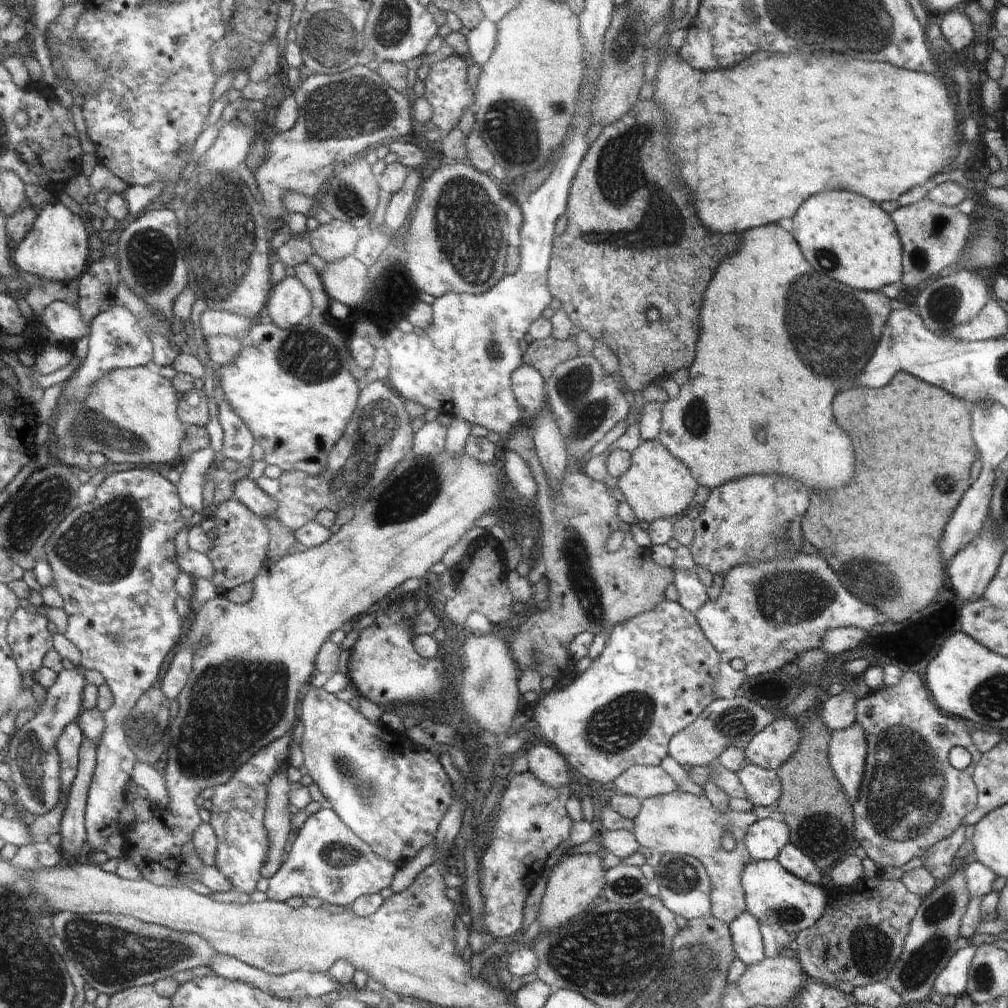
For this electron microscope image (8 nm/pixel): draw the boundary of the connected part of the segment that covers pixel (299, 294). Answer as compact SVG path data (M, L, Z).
M287 277L276 283L273 294L270 294L269 305L266 306L272 324L282 329L300 324L310 310L312 298L299 277Z

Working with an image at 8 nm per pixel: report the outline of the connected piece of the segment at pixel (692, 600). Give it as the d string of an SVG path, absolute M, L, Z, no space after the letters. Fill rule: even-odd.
M675 569L674 582L682 608L694 614L709 601L707 588L694 570Z

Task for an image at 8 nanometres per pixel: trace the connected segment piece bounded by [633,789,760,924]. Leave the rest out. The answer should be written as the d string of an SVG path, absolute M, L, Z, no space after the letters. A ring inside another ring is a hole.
M676 789L672 793L650 796L641 801L640 812L633 819L633 834L641 847L652 848L662 855L675 853L700 860L708 868L709 878L712 880L712 915L729 924L745 910L740 876L746 864L752 861L745 846L745 837L750 826L759 819L752 811L736 812L730 809L728 812L718 812L705 795L696 796ZM726 830L730 830L730 834L736 838L736 846L731 851L722 843L722 834Z

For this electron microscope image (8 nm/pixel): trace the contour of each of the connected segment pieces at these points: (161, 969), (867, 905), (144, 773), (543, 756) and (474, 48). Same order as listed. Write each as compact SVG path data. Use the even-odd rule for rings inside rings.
M63 911L53 913L53 927L66 943L68 956L84 974L86 982L96 993L107 993L110 998L126 988L152 985L179 971L209 967L212 959L208 956L218 956L212 944L198 934L179 932L126 914Z
M878 875L860 880L856 887L834 886L830 892L830 906L821 920L815 926L799 931L794 937L798 944L796 959L801 963L806 979L836 986L845 981L854 987L883 982L892 966L900 960L905 939L909 937L909 926L920 908L918 895L909 891L900 879L883 879Z
M136 762L132 773L133 786L141 786L147 790L149 800L154 805L166 807L169 803L169 793L165 775L159 774L152 766Z
M538 744L525 754L529 772L536 775L546 786L569 786L570 767L552 746Z
M485 17L474 29L470 28L470 34L467 36L467 51L476 64L484 66L486 60L490 58L496 46L497 30L497 23L490 22Z

